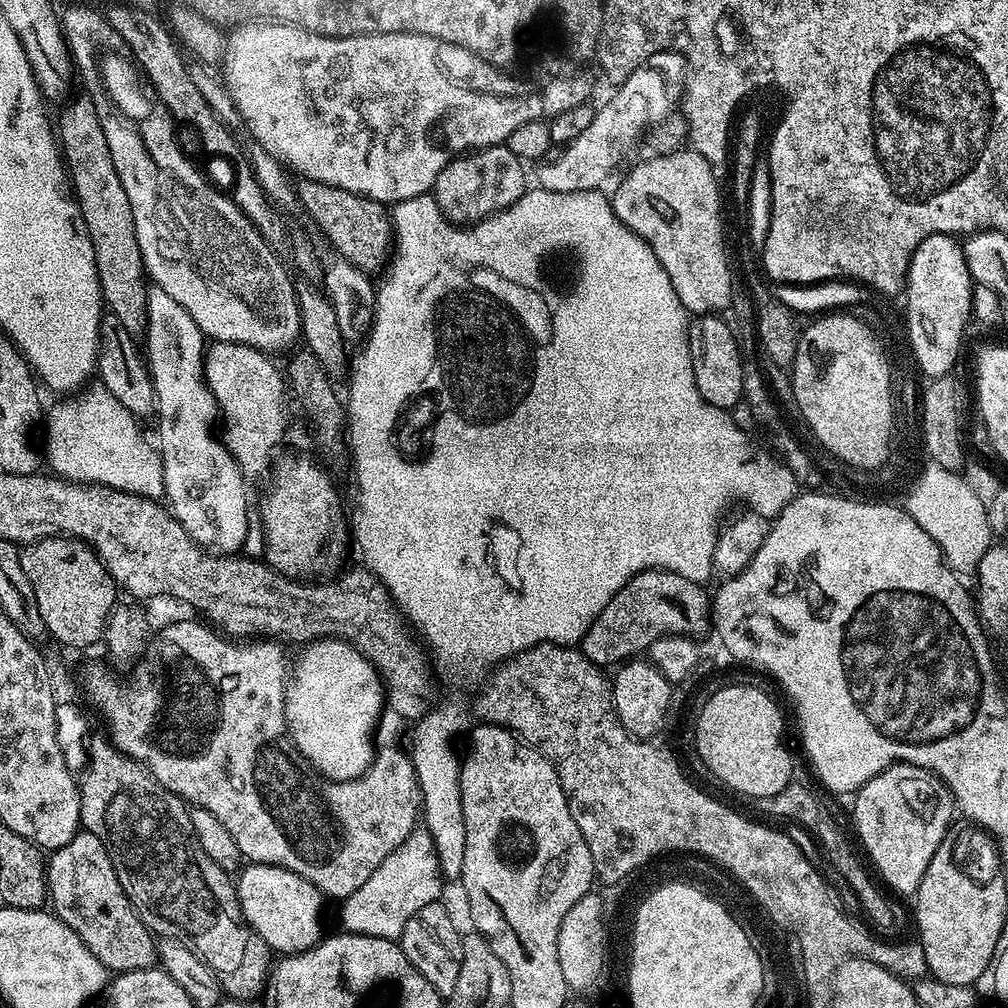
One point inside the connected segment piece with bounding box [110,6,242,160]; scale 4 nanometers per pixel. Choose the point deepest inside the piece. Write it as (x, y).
(155, 52)

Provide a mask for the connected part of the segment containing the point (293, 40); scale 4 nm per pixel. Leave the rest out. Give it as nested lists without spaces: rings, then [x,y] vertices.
[[[249,22],[233,27],[227,33],[223,64],[222,83],[233,99],[238,114],[244,120],[247,135],[264,146],[289,173],[297,172],[297,177],[305,180],[322,182],[326,186],[338,186],[359,196],[369,196],[370,199],[377,200],[385,206],[429,195],[433,191],[438,174],[441,174],[453,157],[458,157],[469,150],[486,148],[488,145],[503,145],[516,127],[522,126],[522,122],[536,120],[536,112],[540,112],[536,96],[520,100],[520,96],[516,96],[516,88],[508,84],[508,74],[490,66],[483,56],[477,56],[469,48],[451,44],[446,40],[413,32],[375,32],[369,36],[323,36],[293,24]]]

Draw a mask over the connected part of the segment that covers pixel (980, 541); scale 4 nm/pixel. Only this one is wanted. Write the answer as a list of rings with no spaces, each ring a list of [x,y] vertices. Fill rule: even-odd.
[[[931,468],[924,476],[915,496],[912,496],[914,522],[940,547],[944,563],[957,574],[975,573],[982,558],[994,543],[994,533],[988,521],[985,497],[980,497],[975,487],[965,487],[956,477],[940,468]]]

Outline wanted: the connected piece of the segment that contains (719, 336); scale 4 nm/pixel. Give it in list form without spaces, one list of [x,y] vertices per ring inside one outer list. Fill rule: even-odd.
[[[697,315],[688,326],[688,349],[692,359],[694,382],[702,398],[706,398],[706,402],[714,406],[732,410],[743,397],[746,371],[739,347],[732,342],[732,336],[728,336],[729,329],[723,315]]]

